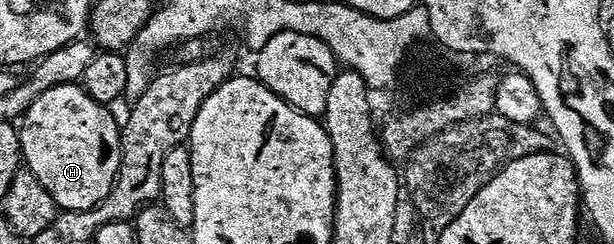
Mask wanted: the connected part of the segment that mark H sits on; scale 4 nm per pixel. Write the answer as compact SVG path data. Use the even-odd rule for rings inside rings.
M63 82L54 88L46 88L30 104L30 108L19 123L20 152L23 165L34 176L38 176L38 184L50 192L60 210L89 210L94 208L110 192L120 167L120 128L121 123L111 114L109 107L103 102L94 100L76 82Z

